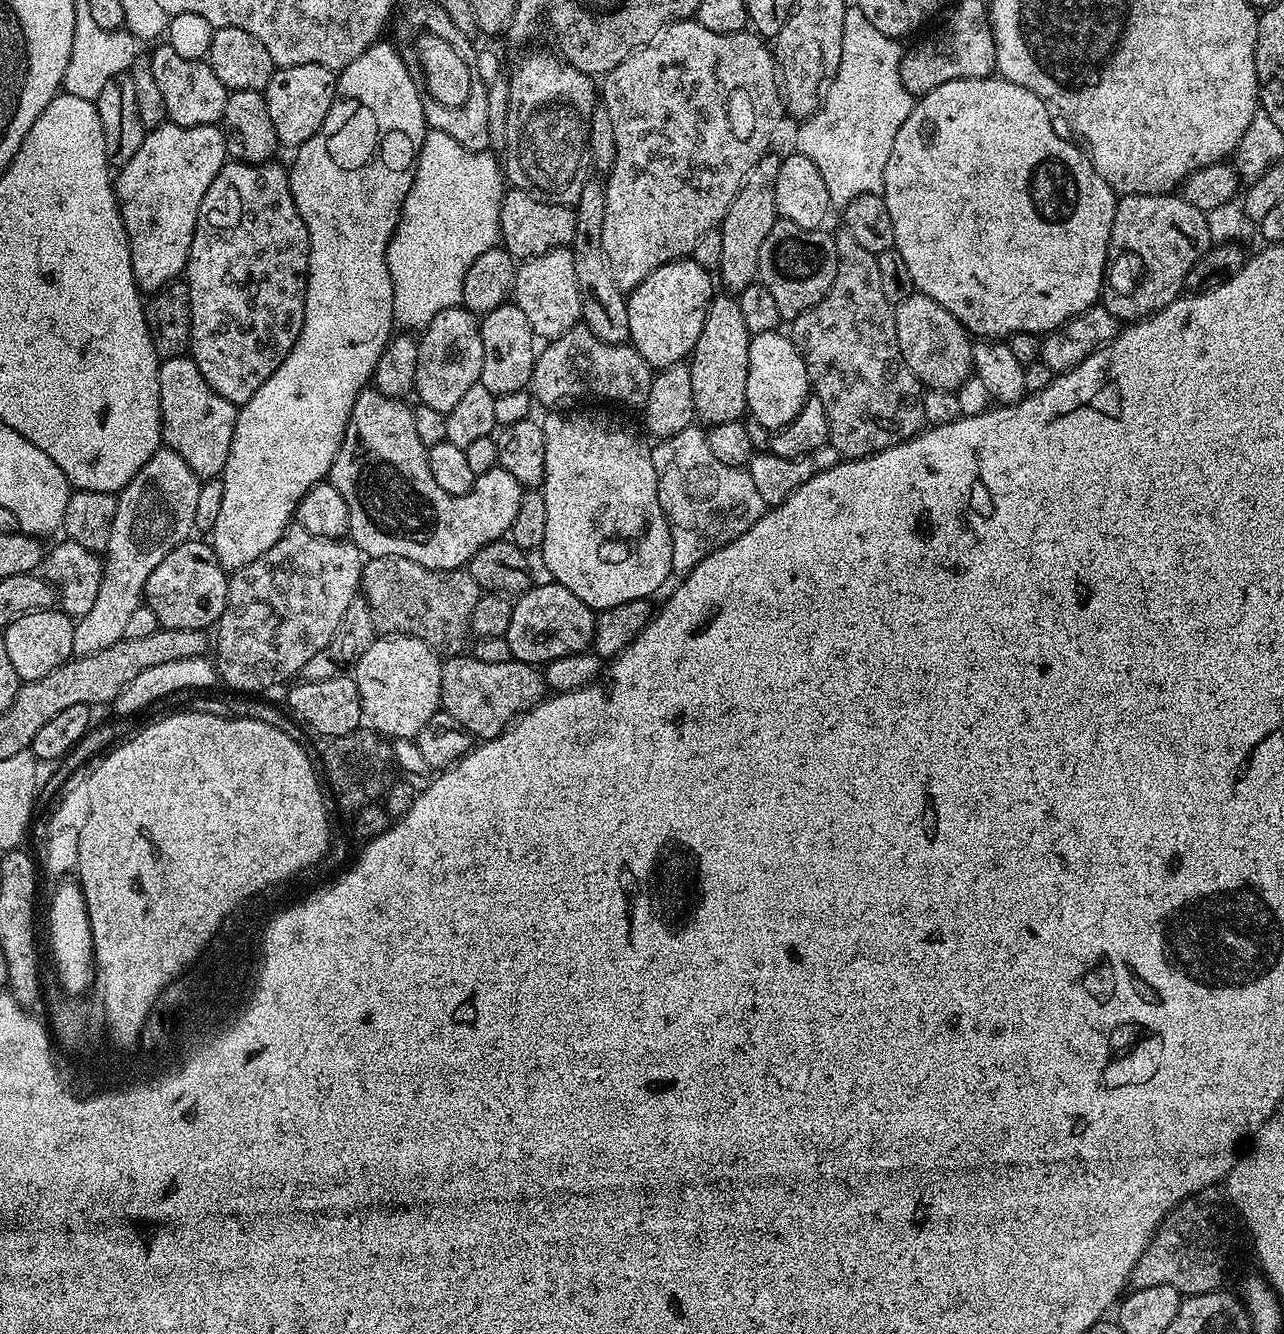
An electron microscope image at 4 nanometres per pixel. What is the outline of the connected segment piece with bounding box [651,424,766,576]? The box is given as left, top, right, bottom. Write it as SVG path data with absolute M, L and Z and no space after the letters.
M692 425L678 434L663 437L654 444L651 462L654 463L658 478L659 504L667 514L668 529L671 534L671 564L673 571L680 576L687 575L702 558L714 549L738 539L766 511L764 499L754 487L747 469L726 466L718 461L710 451L707 433L697 425Z

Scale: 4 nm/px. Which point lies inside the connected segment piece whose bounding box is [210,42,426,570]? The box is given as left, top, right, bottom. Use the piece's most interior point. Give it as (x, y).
(349, 180)

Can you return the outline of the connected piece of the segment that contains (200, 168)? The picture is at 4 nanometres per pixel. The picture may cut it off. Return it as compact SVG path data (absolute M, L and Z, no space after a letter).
M165 122L145 135L142 146L138 146L130 162L119 165L114 176L116 202L120 205L120 217L128 235L134 278L141 293L158 292L185 275L202 198L206 190L210 190L210 182L214 182L217 174L224 169L225 163L224 133L217 125L178 126Z

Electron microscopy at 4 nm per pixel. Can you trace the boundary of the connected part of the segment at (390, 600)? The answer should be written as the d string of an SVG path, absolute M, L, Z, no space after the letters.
M374 556L364 560L360 587L381 633L413 636L433 646L445 644L452 654L465 651L464 639L469 639L472 627L470 614L482 595L478 582L466 570L437 572L410 558Z

